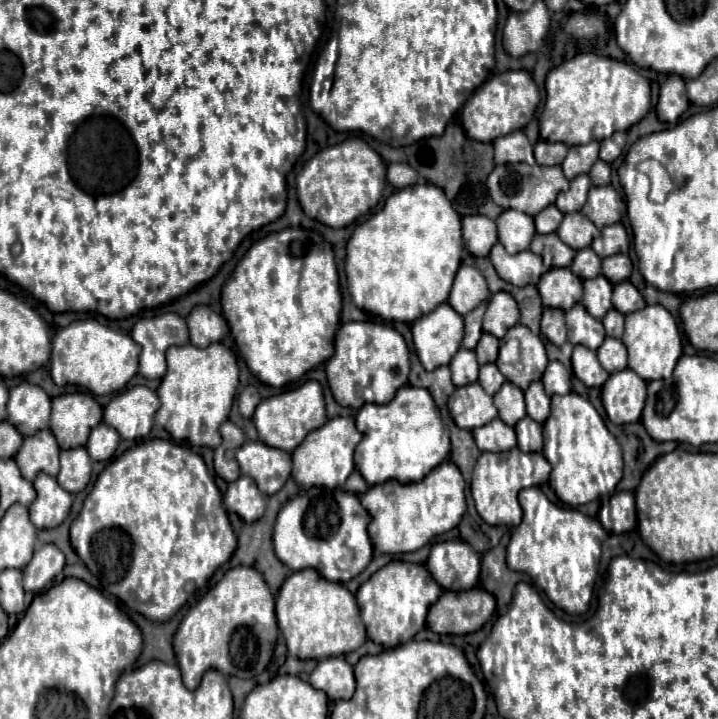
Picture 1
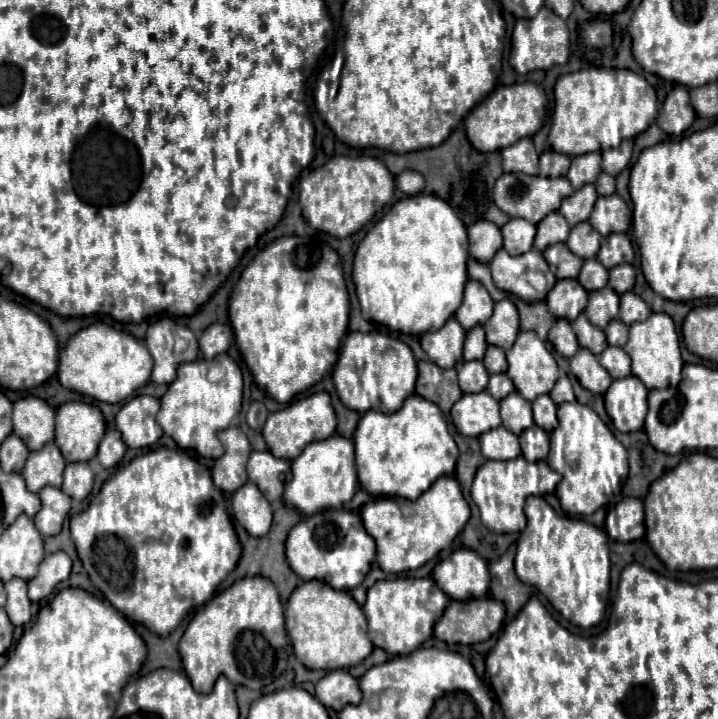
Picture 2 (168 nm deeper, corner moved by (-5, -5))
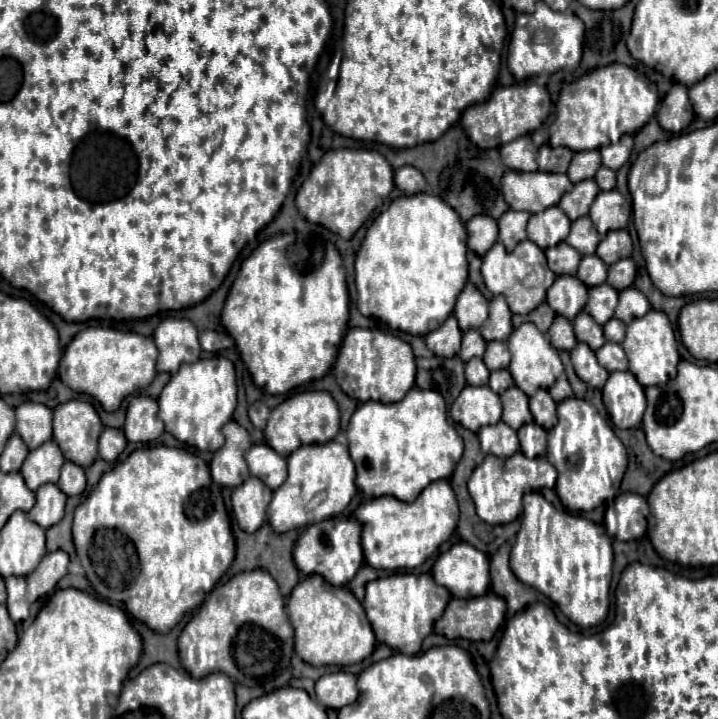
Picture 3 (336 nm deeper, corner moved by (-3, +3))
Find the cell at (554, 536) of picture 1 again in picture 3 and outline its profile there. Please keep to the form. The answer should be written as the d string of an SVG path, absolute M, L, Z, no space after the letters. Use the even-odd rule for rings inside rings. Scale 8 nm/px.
M526 492L522 526L510 554L516 578L548 596L574 624L588 628L608 616L612 580L612 542L606 530L568 510L556 510L540 492Z

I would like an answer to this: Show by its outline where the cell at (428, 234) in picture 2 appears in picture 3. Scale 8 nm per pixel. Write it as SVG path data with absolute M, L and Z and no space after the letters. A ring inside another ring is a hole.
M412 194L396 198L368 228L360 250L356 252L356 288L358 310L364 316L382 320L394 330L424 336L452 314L456 296L468 280L466 228L460 216L434 194Z

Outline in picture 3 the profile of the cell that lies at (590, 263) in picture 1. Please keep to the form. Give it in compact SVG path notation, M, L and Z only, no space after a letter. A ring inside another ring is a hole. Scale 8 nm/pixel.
M584 256L580 266L578 266L578 274L576 274L586 286L598 286L606 282L606 264L602 264L602 260L598 260L598 256Z

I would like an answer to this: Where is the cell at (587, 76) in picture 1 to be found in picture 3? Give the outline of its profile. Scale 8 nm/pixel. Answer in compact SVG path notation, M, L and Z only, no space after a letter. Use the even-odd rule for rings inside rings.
M610 64L580 76L574 82L564 82L556 102L556 118L550 124L550 146L566 146L572 152L596 150L614 144L622 134L638 132L656 112L658 90L634 68Z

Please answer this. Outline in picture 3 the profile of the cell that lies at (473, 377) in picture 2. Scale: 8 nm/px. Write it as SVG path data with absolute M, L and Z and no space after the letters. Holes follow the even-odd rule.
M482 358L478 360L468 360L466 362L466 382L472 386L482 386L488 384L488 374L490 370L486 368L486 364L482 364Z

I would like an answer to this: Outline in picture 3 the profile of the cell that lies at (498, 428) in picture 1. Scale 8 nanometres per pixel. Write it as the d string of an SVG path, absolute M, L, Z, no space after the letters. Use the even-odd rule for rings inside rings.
M504 422L484 426L478 432L478 438L480 438L484 454L494 454L494 456L506 458L506 456L512 456L520 448L516 430L510 428L508 424L504 424Z

